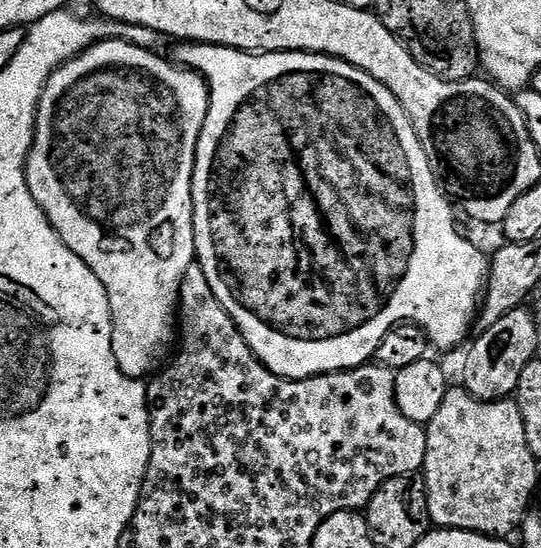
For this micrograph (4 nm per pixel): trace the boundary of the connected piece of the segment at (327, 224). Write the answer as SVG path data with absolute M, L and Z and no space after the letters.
M183 44L180 45L178 61L186 69L194 70L207 81L207 93L211 103L205 116L205 124L201 128L199 143L195 149L195 171L193 172L193 200L195 201L195 219L193 228L195 229L195 256L197 264L205 272L205 280L209 280L209 288L213 288L213 296L221 300L225 312L237 324L237 328L245 336L251 351L256 354L277 376L282 378L311 378L314 374L331 374L335 370L352 370L354 366L366 366L375 357L375 349L385 340L385 336L393 327L400 322L413 322L421 327L427 334L427 341L432 347L439 350L451 350L454 346L462 347L468 341L467 333L472 333L473 323L477 317L477 307L481 302L481 295L485 290L485 283L489 273L489 258L482 254L473 243L467 238L459 235L459 230L455 227L455 214L451 211L453 207L452 199L448 198L444 187L438 178L435 177L433 168L427 159L425 148L413 128L410 116L404 112L403 106L373 76L369 76L365 71L358 70L356 66L350 66L347 62L342 62L340 58L331 58L327 54L309 54L306 52L248 52L246 50L234 50L231 46L208 46L206 44Z

